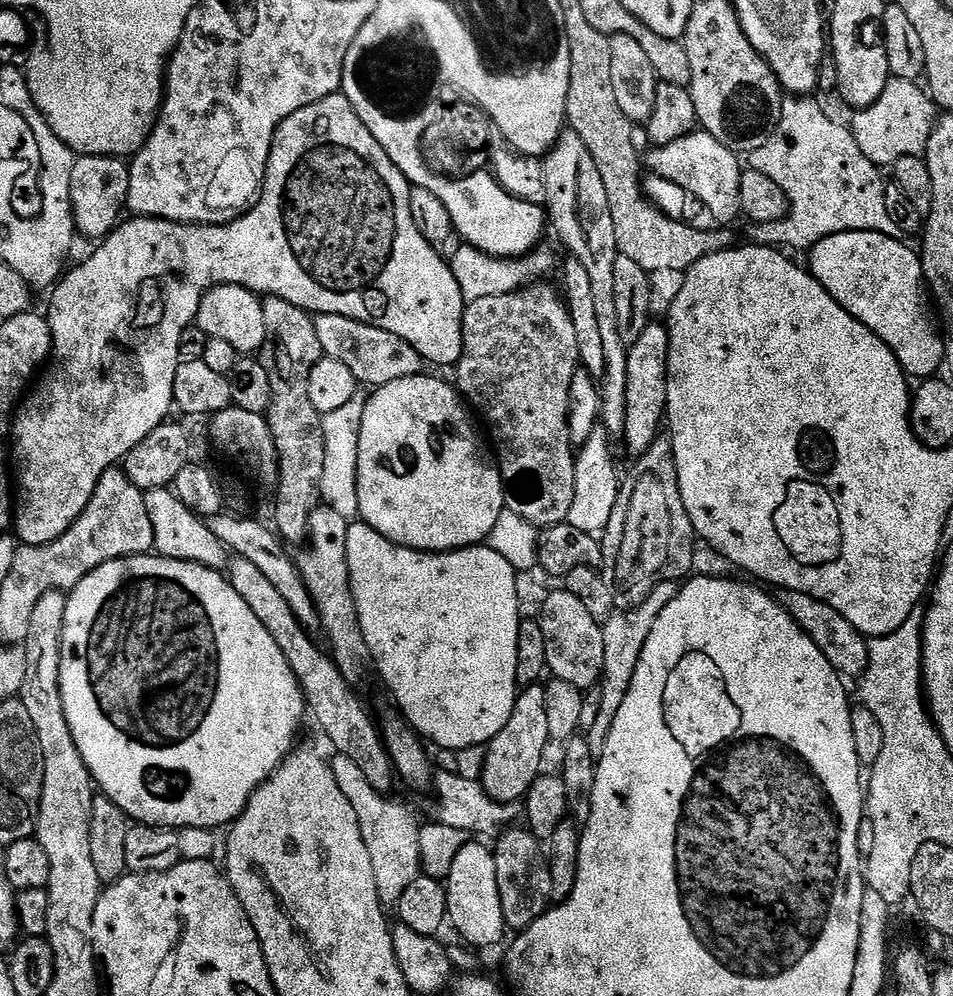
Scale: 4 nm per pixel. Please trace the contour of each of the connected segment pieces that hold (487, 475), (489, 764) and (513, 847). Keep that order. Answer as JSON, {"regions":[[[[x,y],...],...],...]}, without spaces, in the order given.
{"regions":[[[[428,375],[381,384],[372,397],[367,397],[358,442],[359,519],[399,548],[455,552],[457,548],[480,546],[487,541],[504,509],[504,483],[499,467],[484,457],[480,436],[459,391],[451,383]]],[[[529,684],[517,695],[514,714],[500,733],[486,745],[484,769],[478,779],[486,794],[503,804],[523,801],[531,784],[542,775],[544,751],[550,745],[550,722],[546,718],[546,691],[540,684]]],[[[516,827],[501,832],[495,841],[494,870],[498,874],[498,894],[502,898],[504,923],[509,929],[523,930],[529,928],[543,912],[548,911],[553,898],[548,857],[541,841],[527,827]]]]}

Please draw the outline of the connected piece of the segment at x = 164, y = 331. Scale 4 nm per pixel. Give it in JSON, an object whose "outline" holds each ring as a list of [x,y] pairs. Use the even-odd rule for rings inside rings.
{"outline":[[[342,94],[327,96],[310,106],[302,106],[302,110],[294,110],[290,118],[286,118],[279,126],[272,139],[272,149],[268,159],[268,169],[264,175],[264,186],[260,195],[243,216],[228,224],[179,224],[169,220],[159,220],[153,216],[128,218],[95,245],[92,256],[88,256],[76,269],[65,271],[62,279],[51,289],[52,305],[46,311],[46,319],[52,327],[52,376],[41,375],[40,385],[23,397],[22,403],[15,409],[14,419],[10,424],[10,452],[14,457],[14,480],[20,483],[20,492],[14,496],[14,535],[21,545],[42,546],[62,538],[72,523],[81,516],[108,468],[115,468],[125,456],[146,438],[160,424],[169,419],[168,411],[174,408],[174,374],[176,367],[182,362],[180,343],[184,340],[184,331],[193,327],[200,309],[202,298],[217,284],[237,284],[249,288],[261,297],[277,296],[294,306],[303,308],[309,314],[338,314],[363,324],[374,326],[378,330],[386,330],[390,334],[398,334],[429,365],[448,364],[454,366],[462,356],[462,322],[466,301],[458,282],[452,273],[452,265],[447,259],[439,256],[437,249],[428,241],[418,226],[415,225],[411,213],[410,200],[413,187],[408,179],[398,170],[396,163],[382,150],[378,138],[366,130],[362,118],[350,106],[350,102]]]}

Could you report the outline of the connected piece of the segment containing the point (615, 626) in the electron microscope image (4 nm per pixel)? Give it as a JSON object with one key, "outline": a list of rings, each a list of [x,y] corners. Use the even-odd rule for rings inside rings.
{"outline":[[[667,580],[659,583],[658,586],[643,600],[635,609],[619,609],[614,612],[606,622],[603,623],[604,638],[604,662],[603,677],[600,682],[602,690],[602,705],[596,718],[596,724],[587,731],[586,739],[589,744],[589,751],[595,760],[599,760],[606,746],[606,738],[609,737],[610,727],[622,701],[626,698],[630,682],[633,680],[634,670],[640,661],[642,650],[645,648],[650,630],[657,621],[658,614],[662,612],[673,601],[678,591],[677,581]]]}

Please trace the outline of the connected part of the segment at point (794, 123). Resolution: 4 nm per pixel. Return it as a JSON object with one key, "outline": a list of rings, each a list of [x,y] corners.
{"outline":[[[788,98],[782,106],[782,114],[774,134],[766,138],[762,146],[758,146],[750,154],[750,167],[766,174],[766,178],[774,178],[788,199],[788,215],[773,224],[758,224],[751,230],[757,245],[779,246],[781,249],[804,248],[810,250],[822,238],[830,238],[830,234],[843,232],[881,232],[887,236],[899,237],[898,226],[886,210],[886,176],[881,169],[858,146],[852,136],[852,129],[847,123],[839,124],[824,113],[824,108],[816,98]]]}

